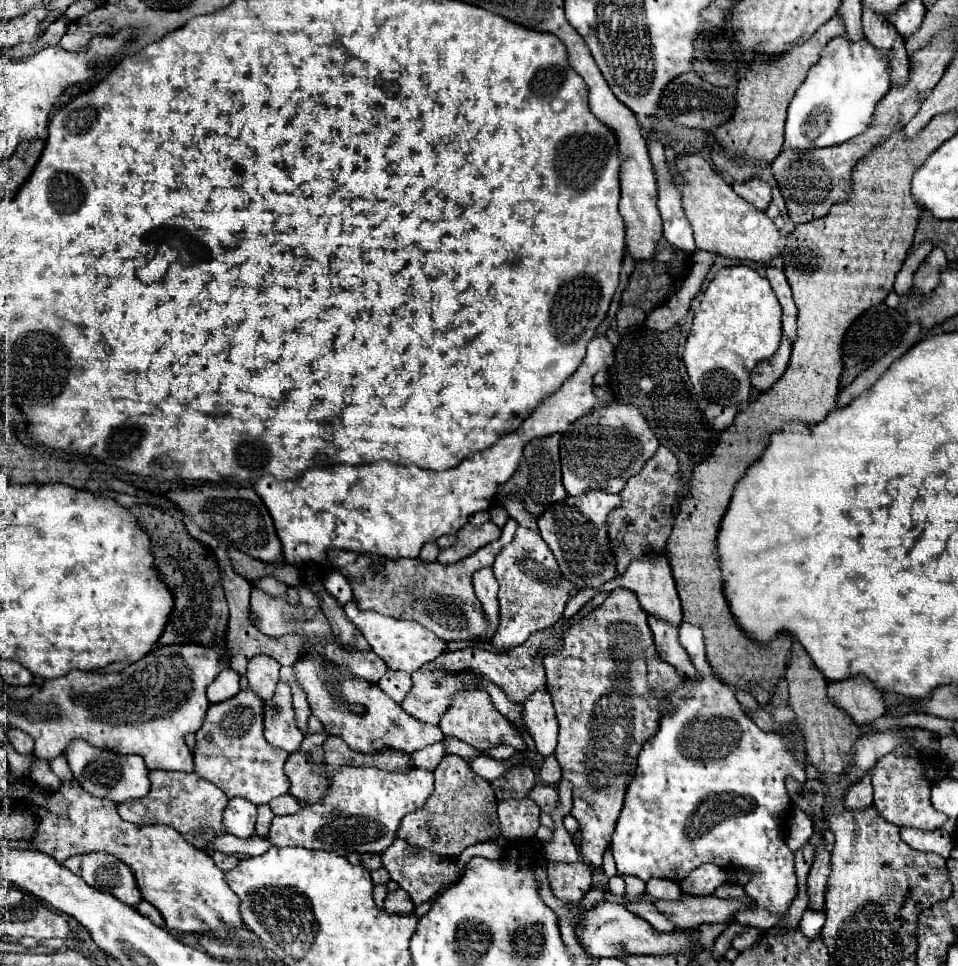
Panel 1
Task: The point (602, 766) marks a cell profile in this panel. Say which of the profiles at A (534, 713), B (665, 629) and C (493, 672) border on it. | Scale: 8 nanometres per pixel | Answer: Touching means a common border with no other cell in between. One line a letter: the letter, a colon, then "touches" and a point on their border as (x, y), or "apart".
A: touches (556, 716)
B: touches (658, 651)
C: touches (550, 654)

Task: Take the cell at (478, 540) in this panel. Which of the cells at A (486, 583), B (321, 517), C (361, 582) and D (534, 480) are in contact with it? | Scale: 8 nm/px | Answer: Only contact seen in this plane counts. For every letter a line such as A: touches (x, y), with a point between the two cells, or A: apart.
A: apart
B: touches (460, 527)
C: touches (472, 553)
D: apart

